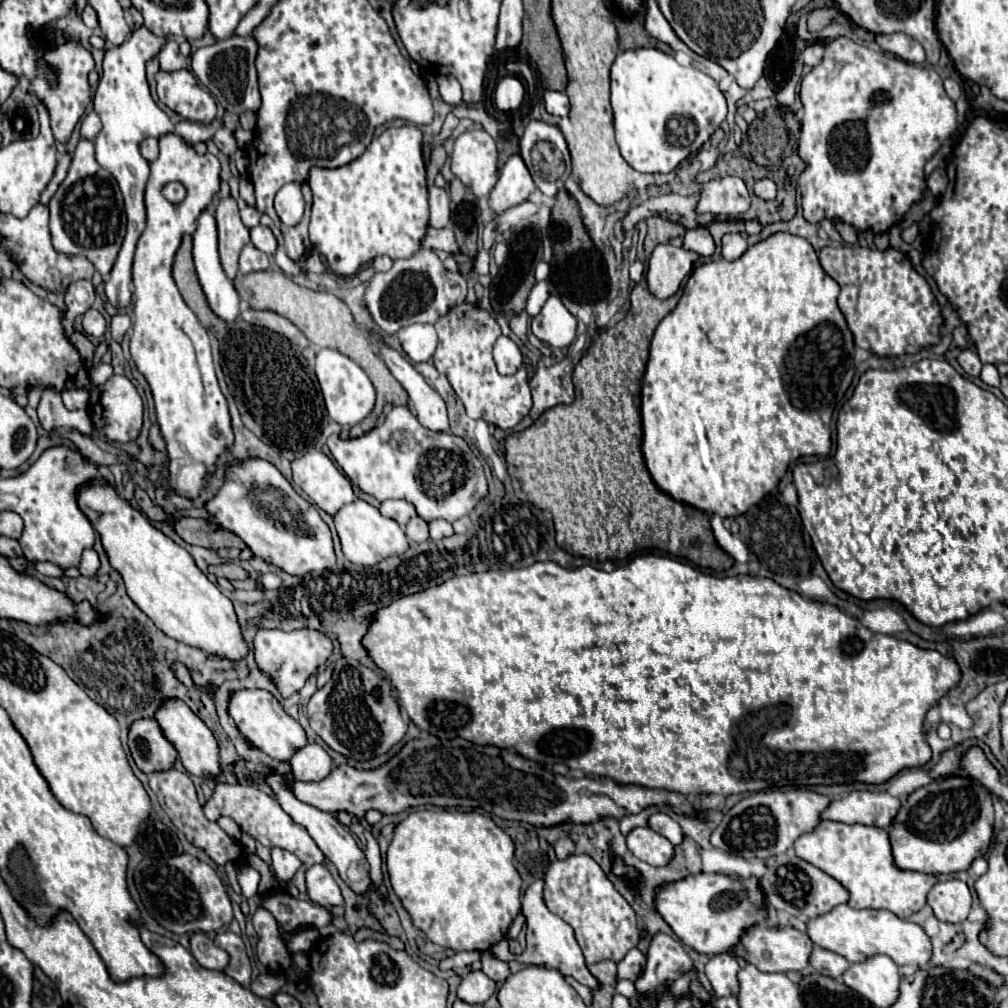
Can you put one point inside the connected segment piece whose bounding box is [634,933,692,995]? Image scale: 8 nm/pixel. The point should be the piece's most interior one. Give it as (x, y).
(668, 960)

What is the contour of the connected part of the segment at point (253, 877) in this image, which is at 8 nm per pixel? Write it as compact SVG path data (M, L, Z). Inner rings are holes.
M242 865L238 867L238 883L242 889L242 895L246 899L254 897L258 891L258 881L260 881L260 873L256 869L252 869L250 865Z

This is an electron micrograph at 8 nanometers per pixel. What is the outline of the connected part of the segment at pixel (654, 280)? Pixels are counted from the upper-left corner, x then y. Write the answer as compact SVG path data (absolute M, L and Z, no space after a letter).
M670 243L658 245L648 260L646 271L648 289L658 299L672 297L680 289L684 277L693 271L698 258L696 253L683 247Z

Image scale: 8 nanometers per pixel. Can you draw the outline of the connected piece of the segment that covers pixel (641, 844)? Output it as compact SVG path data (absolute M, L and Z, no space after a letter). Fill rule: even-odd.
M638 827L630 831L626 841L628 849L648 865L664 867L674 857L674 845L666 837L654 833L650 827Z

